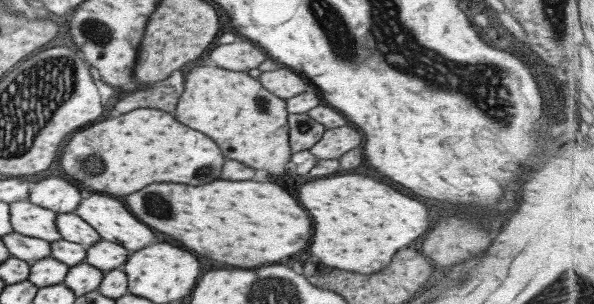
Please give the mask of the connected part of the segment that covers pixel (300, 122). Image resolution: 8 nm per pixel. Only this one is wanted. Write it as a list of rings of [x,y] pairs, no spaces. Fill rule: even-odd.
[[[289,113],[289,144],[293,153],[310,149],[324,135],[325,127],[307,113]]]

